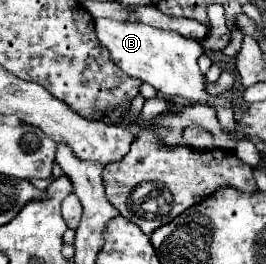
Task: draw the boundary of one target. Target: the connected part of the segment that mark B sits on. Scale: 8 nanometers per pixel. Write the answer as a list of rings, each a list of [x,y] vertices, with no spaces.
[[[98,18],[96,20],[96,36],[104,50],[110,52],[112,60],[118,64],[122,72],[134,76],[150,86],[154,86],[164,96],[182,96],[192,102],[208,102],[214,104],[220,112],[220,126],[226,132],[234,132],[236,120],[232,116],[232,104],[224,98],[212,98],[204,92],[204,76],[198,68],[198,58],[204,54],[200,42],[180,36],[174,30],[154,28],[142,22],[120,22],[112,18]]]

